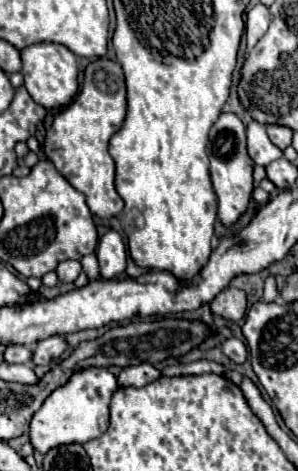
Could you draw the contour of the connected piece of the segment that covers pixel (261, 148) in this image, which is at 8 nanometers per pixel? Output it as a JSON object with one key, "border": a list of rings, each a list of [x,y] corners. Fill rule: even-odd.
{"border":[[[250,122],[246,134],[248,134],[248,154],[254,160],[254,164],[268,166],[268,162],[274,162],[282,156],[282,150],[270,142],[266,128],[262,124]]]}

